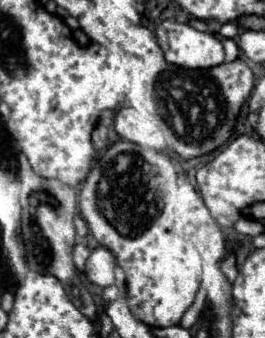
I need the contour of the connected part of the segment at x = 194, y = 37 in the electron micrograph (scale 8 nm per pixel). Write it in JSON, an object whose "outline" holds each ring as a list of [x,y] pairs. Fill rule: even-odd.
{"outline":[[[173,19],[155,29],[155,37],[169,63],[185,69],[209,69],[225,61],[223,45],[211,33],[201,33],[187,23]]]}

